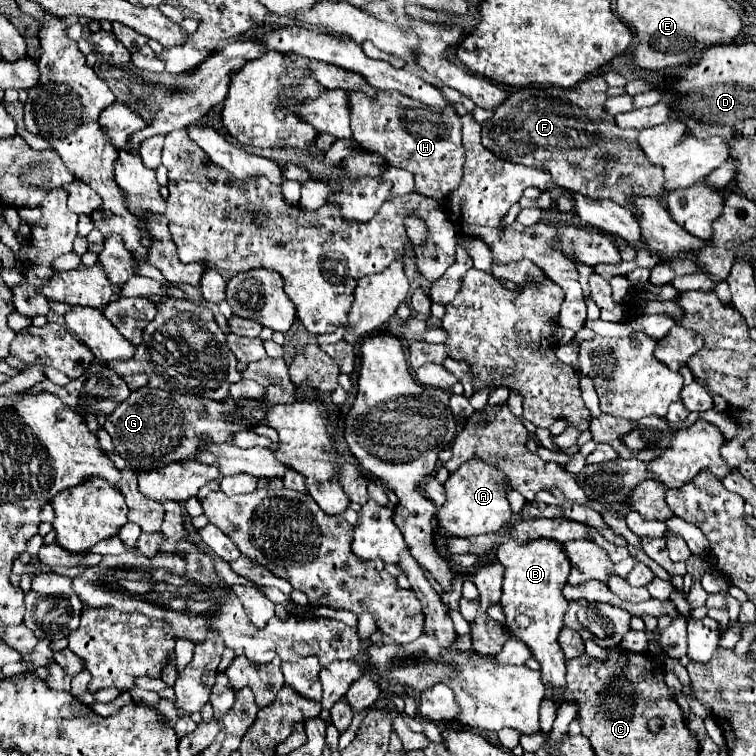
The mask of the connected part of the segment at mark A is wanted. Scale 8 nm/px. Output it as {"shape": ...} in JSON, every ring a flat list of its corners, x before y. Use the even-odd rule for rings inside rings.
{"shape":[[475,458,463,464,459,470,451,472,449,480,443,484,445,488,445,504,437,512,439,526,453,536,481,536,499,532,503,526,511,522,511,508,507,502,507,480,503,480,503,472,499,468,491,468,483,464,483,460]]}

